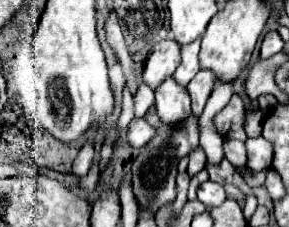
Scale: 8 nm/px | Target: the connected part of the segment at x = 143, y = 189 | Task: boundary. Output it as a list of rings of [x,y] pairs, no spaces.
[[[151,107],[145,115],[145,121],[151,127],[155,127],[155,137],[145,147],[141,147],[137,159],[133,161],[133,193],[139,201],[139,205],[149,205],[157,211],[163,203],[169,203],[175,199],[177,165],[183,155],[191,153],[199,145],[199,123],[197,123],[199,119],[195,115],[191,115],[177,125],[165,125],[163,121],[159,121],[155,107]]]

